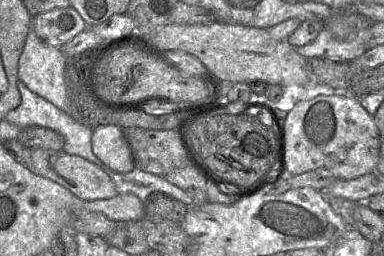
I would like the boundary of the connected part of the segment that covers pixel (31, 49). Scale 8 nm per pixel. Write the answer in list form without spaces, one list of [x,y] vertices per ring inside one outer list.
[[[32,16],[30,18],[30,30],[18,62],[18,79],[30,91],[68,114],[69,97],[65,81],[65,67],[68,60],[59,48],[45,43],[36,35],[33,30],[33,18]]]

